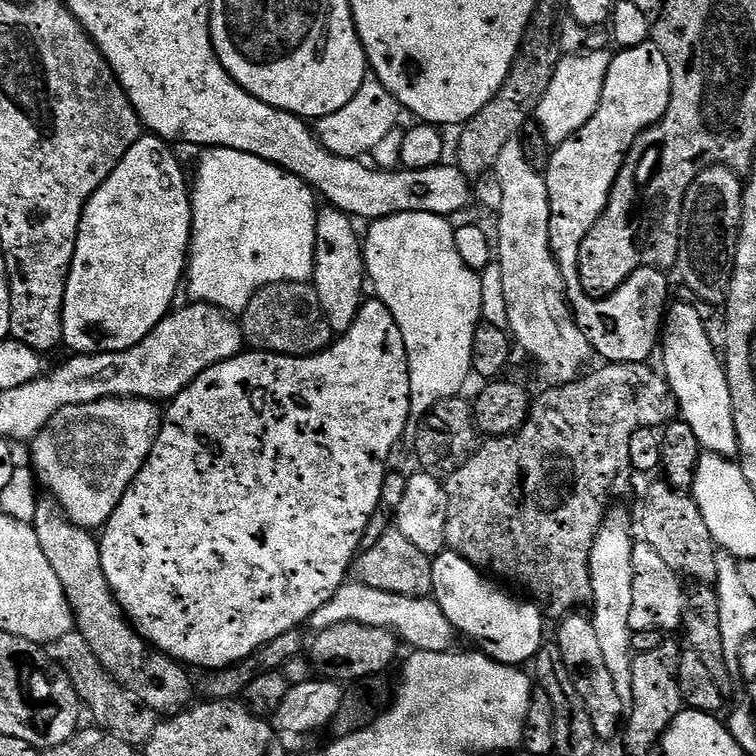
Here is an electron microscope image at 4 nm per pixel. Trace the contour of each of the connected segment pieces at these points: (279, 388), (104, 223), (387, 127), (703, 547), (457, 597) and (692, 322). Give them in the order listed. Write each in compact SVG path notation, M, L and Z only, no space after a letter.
M375 298L367 299L361 305L360 316L354 318L354 326L350 326L350 330L346 330L339 338L333 339L332 345L326 351L318 353L317 356L279 356L273 352L248 350L239 356L210 366L201 376L194 378L194 382L190 382L190 386L186 386L177 396L172 397L167 405L162 416L160 433L154 442L154 450L149 454L148 461L144 463L142 470L134 478L134 482L126 490L122 502L118 502L114 514L110 514L107 524L102 529L102 535L99 537L103 569L106 570L106 582L110 582L112 592L116 596L117 602L122 606L122 610L125 616L128 617L132 627L157 652L165 652L168 656L180 661L181 664L191 666L193 669L215 670L228 668L231 664L237 664L240 660L249 660L262 646L274 642L274 638L278 638L278 634L286 634L290 630L307 625L312 619L314 610L318 610L318 606L330 602L330 598L346 583L347 576L344 575L347 572L349 575L350 569L361 551L360 539L374 514L374 510L378 506L378 502L382 498L382 482L390 471L388 459L392 456L392 447L403 438L404 431L408 428L408 416L411 417L412 415L413 410L410 406L410 370L408 369L406 346L402 342L402 330L398 330L398 322L394 322L394 314L390 314L390 310L386 310L383 302Z
M141 135L140 140L134 142L134 146L130 146L130 150L126 150L126 158L122 158L122 162L118 162L118 166L112 171L110 178L106 178L106 182L102 182L102 186L98 186L98 190L92 195L90 202L86 202L82 222L78 226L76 249L74 250L72 265L68 271L66 298L64 299L63 343L65 345L69 344L73 353L89 356L99 352L130 350L130 346L138 346L138 342L142 342L142 338L146 338L146 334L150 334L150 330L154 330L154 326L158 326L158 322L162 322L162 318L173 311L172 303L176 297L178 286L185 279L186 265L190 255L190 245L192 243L192 198L189 177L188 180L184 177L183 166L172 157L172 148L173 145L169 141L162 140L159 136Z
M369 78L362 82L358 94L354 94L354 98L350 98L342 110L334 110L334 114L319 120L318 135L326 150L351 160L364 158L372 153L378 142L382 142L382 138L386 138L390 130L397 128L401 123L400 115L402 109L394 94L390 94L390 90L386 90L380 80Z
M666 482L652 484L648 493L636 504L636 509L630 512L630 523L635 539L651 546L663 558L666 566L681 577L697 576L700 582L708 582L719 577L721 561L716 561L718 549L712 540L706 518L702 518L702 510L698 510L695 500L688 492L679 492Z
M445 550L432 562L432 591L436 604L442 606L442 614L450 618L453 628L461 637L473 640L479 651L489 660L500 664L524 666L535 660L540 648L546 643L544 620L546 616L535 603L519 600L499 588L466 558L458 553Z
M695 303L675 304L664 313L662 375L676 395L679 419L686 421L690 430L694 430L694 438L698 438L704 452L739 457L738 434L734 434L734 410L730 406L730 386L726 382L721 357L717 349L716 352L712 349L712 340L704 329L701 309Z

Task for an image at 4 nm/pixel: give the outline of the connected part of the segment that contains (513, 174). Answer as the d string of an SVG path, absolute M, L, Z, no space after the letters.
M519 139L506 142L502 154L498 154L498 162L494 169L498 181L502 184L503 201L498 213L500 221L494 228L494 256L501 266L503 293L506 296L508 313L507 331L511 339L533 360L544 367L544 376L549 385L570 384L585 371L584 363L593 359L594 353L588 345L588 339L576 325L572 314L572 306L568 303L568 294L564 291L564 279L560 273L558 262L550 246L550 198L548 182L543 175L536 173L534 165L528 161Z

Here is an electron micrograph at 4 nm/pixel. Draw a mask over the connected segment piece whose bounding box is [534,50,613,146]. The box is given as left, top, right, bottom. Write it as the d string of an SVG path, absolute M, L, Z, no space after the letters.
M611 51L581 52L579 55L565 55L558 62L558 70L554 70L554 78L550 78L550 90L536 107L535 123L540 123L540 132L549 146L566 142L598 110L598 102L602 98L602 86L606 82L606 70L610 66L613 53Z

